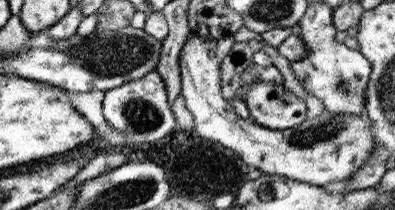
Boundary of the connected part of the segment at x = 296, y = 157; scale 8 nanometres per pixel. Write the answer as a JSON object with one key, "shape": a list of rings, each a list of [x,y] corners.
{"shape":[[[190,32],[178,52],[179,94],[192,114],[192,131],[201,139],[210,139],[233,151],[250,169],[268,175],[286,177],[318,187],[334,187],[362,168],[374,149],[374,134],[366,114],[322,112],[282,131],[260,127],[253,119],[242,119],[236,105],[220,94],[218,65],[232,47],[231,37],[217,40]]]}

